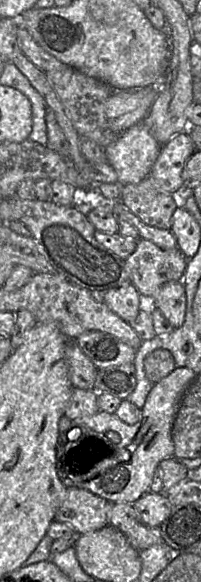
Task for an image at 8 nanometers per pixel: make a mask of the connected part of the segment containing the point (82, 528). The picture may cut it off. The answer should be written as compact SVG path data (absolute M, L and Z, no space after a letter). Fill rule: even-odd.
M67 486L66 496L56 511L54 520L68 524L77 534L88 533L109 525L109 511L113 503L84 488Z

